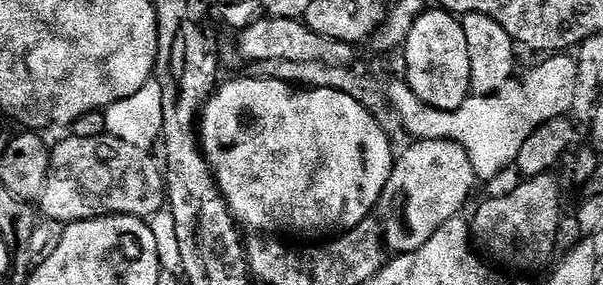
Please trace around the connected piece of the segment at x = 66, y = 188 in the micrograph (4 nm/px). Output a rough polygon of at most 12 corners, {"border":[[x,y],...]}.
{"border":[[111,136],[50,150],[38,210],[67,224],[165,209],[159,161]]}

